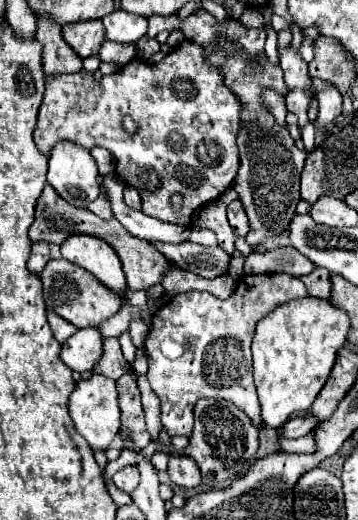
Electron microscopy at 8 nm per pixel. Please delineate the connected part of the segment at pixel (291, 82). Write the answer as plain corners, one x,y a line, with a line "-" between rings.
287,47
287,49
279,51
279,57
281,57
281,69
285,73
287,89
289,91
301,89
301,91
307,91
311,97
315,97
315,87
313,87
309,71
307,71
307,63
301,59
301,55

